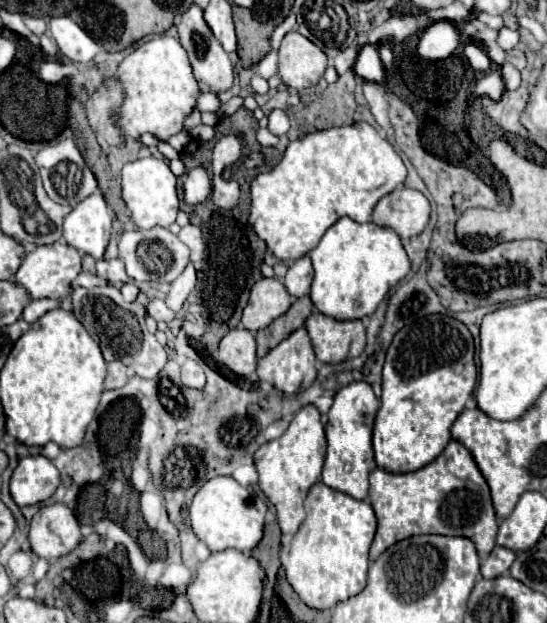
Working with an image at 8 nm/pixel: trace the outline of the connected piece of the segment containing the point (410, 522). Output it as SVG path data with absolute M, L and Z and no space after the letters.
M456 439L432 463L418 471L388 473L374 469L370 473L370 503L378 519L378 531L370 547L372 561L396 541L422 533L468 537L474 541L480 559L486 559L496 545L498 523L488 483L472 453Z

